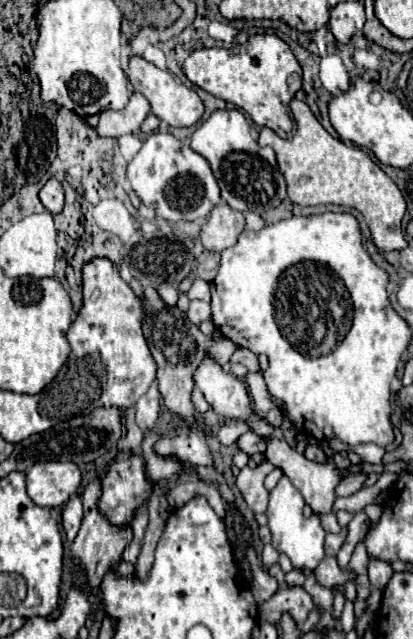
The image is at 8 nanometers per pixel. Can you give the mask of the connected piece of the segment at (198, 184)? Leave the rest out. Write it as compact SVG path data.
M150 133L144 139L142 149L130 161L126 177L142 203L168 221L194 221L198 217L208 217L220 203L220 189L208 161L190 147L182 145L170 133Z

